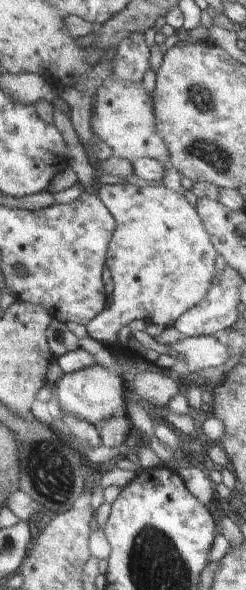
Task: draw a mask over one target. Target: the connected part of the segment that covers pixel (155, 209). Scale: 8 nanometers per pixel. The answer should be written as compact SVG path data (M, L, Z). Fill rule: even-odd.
M126 181L124 184L102 185L98 196L116 218L116 230L106 260L106 266L114 278L114 289L111 306L107 306L97 318L93 318L84 327L89 337L104 346L113 347L119 340L119 330L135 318L142 318L155 325L175 326L181 316L195 308L208 294L216 278L215 258L219 252L196 206L165 183Z

